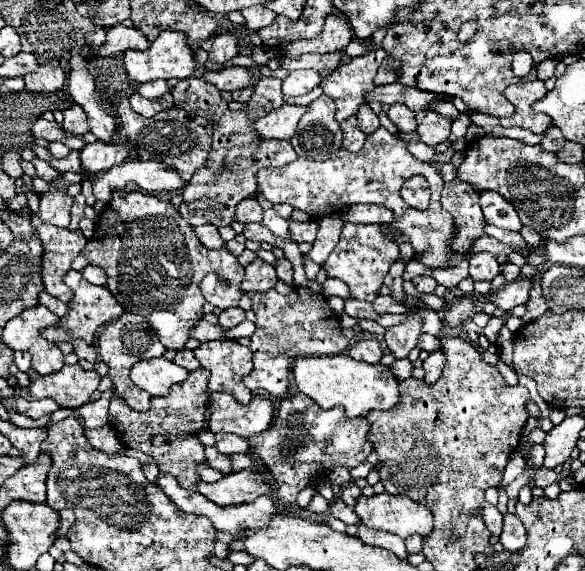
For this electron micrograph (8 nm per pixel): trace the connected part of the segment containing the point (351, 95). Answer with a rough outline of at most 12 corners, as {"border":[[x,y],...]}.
{"border":[[384,49],[340,65],[322,89],[336,103],[336,119],[358,113]]}

